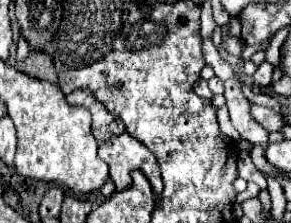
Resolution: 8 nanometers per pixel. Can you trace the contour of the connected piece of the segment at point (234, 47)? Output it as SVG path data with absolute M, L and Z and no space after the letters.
M227 36L225 40L223 40L223 48L229 52L229 54L233 54L233 56L237 56L237 58L241 58L241 52L243 52L243 42L239 40L239 38L235 38L235 36Z

